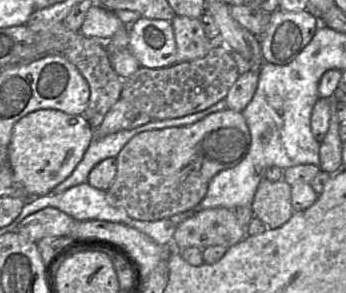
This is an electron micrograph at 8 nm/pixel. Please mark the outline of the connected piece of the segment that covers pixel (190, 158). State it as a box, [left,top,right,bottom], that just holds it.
[107,109,250,221]

